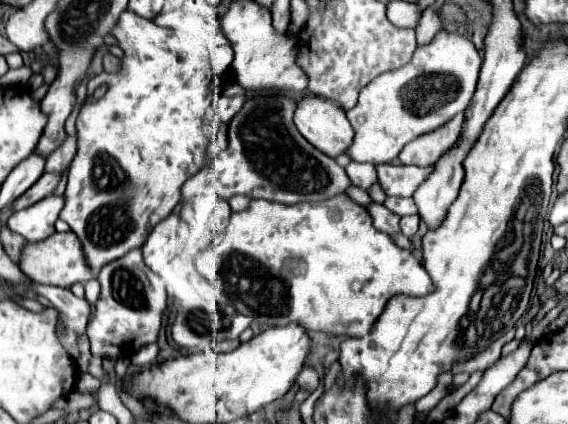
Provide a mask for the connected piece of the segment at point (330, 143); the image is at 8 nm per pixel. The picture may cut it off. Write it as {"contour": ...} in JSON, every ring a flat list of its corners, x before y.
{"contour":[[305,95,299,101,295,125,315,149,329,157,345,153,355,137,355,131,343,109,333,101,315,95]]}

